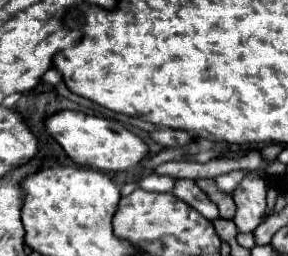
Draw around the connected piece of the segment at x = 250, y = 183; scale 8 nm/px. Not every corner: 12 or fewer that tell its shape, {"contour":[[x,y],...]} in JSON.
{"contour":[[246,171],[234,189],[234,223],[254,231],[266,217],[268,181]]}

